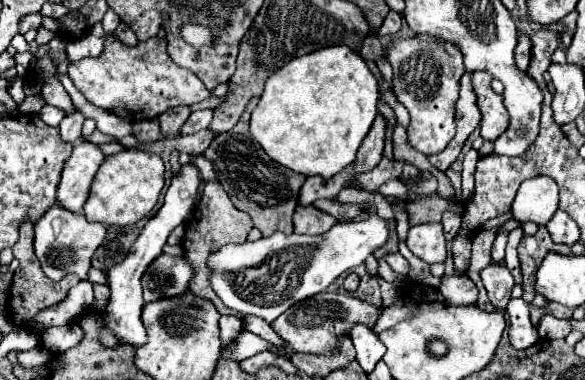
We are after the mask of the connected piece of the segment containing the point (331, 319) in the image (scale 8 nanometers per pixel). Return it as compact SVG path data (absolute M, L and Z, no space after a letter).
M317 293L297 305L293 309L287 309L283 315L279 315L271 327L273 331L293 349L301 353L317 353L317 355L327 355L329 351L337 349L339 337L349 335L351 325L355 323L365 323L371 327L377 319L377 313L381 307L375 307L367 301L355 299L351 295L341 295L341 293Z

